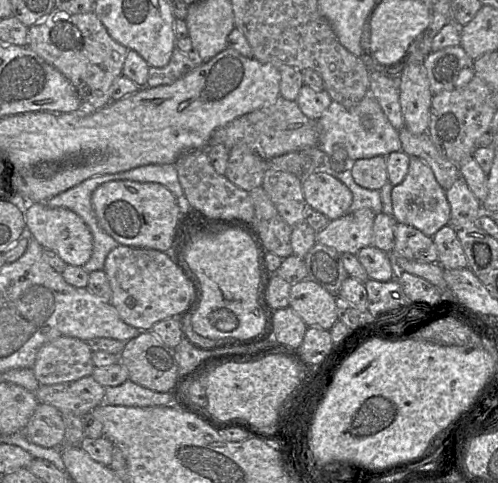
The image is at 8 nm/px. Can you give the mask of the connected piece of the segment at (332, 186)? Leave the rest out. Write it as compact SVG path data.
M326 171L310 172L302 178L302 189L308 207L330 221L346 215L353 201L352 192Z

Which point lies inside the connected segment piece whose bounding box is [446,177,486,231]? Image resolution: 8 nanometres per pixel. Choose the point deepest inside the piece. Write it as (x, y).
(465, 208)

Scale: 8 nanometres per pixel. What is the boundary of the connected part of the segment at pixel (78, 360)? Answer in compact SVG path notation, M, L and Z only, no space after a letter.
M61 336L44 344L32 367L40 385L54 385L90 376L94 369L92 350L78 338Z

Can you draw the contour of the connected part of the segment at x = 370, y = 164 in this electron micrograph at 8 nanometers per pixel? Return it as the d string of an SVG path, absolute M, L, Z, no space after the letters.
M384 156L358 159L350 164L350 170L354 181L365 189L381 190L389 182Z

